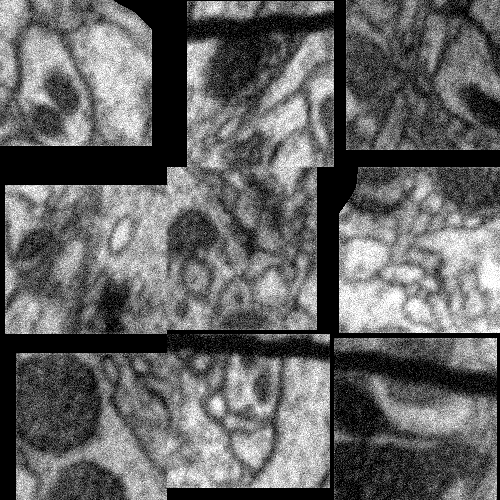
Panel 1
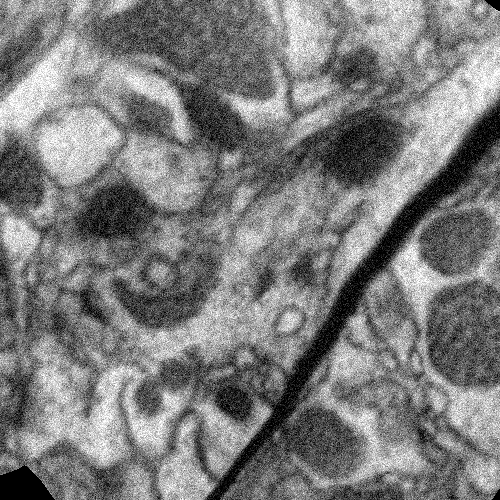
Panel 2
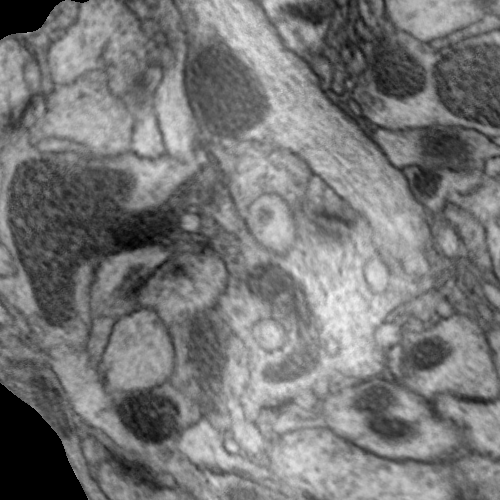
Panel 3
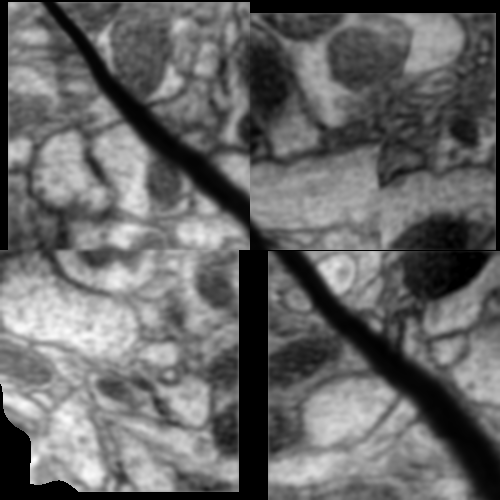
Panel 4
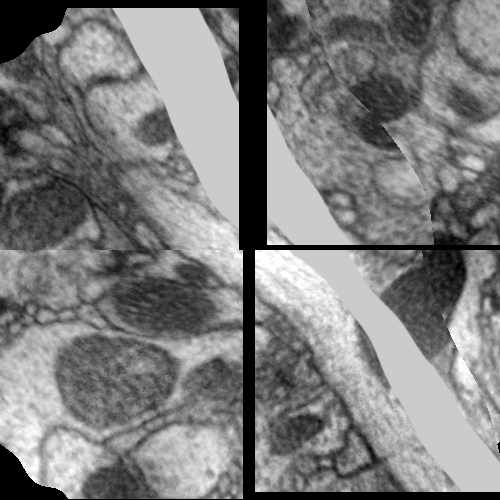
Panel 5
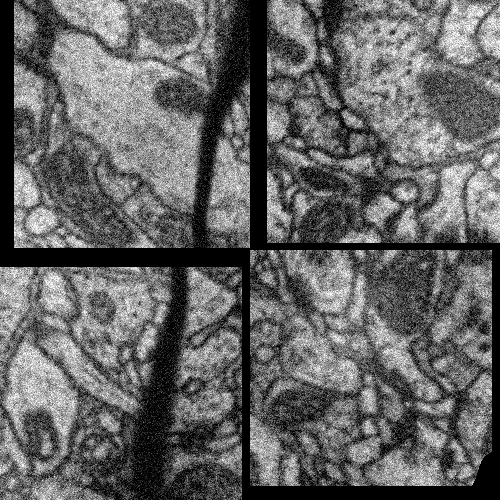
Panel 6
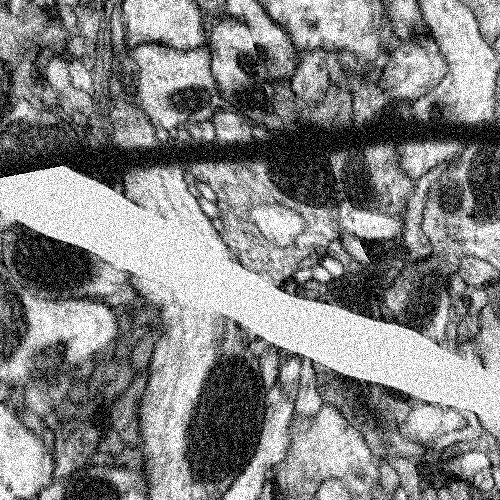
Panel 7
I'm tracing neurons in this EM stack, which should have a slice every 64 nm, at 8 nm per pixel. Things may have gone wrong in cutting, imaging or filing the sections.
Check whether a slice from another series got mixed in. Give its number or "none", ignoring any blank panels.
6

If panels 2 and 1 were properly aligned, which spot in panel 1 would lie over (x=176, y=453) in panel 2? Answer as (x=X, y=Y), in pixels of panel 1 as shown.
(x=13, y=41)

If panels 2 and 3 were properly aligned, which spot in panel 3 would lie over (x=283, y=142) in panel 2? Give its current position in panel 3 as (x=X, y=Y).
(x=190, y=174)

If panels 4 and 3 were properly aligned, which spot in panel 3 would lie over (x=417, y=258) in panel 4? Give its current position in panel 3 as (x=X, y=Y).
(x=240, y=116)

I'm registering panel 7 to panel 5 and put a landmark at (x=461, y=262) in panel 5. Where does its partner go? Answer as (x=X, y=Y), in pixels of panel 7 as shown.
(x=260, y=429)

